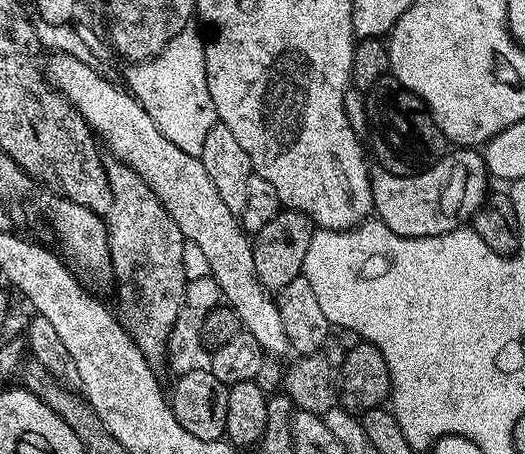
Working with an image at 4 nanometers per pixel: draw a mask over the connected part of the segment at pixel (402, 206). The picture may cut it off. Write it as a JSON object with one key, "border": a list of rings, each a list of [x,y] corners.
{"border":[[[474,149],[451,150],[436,165],[415,175],[399,176],[376,163],[370,167],[373,212],[398,236],[442,236],[473,218],[488,194],[486,181],[484,158]]]}

